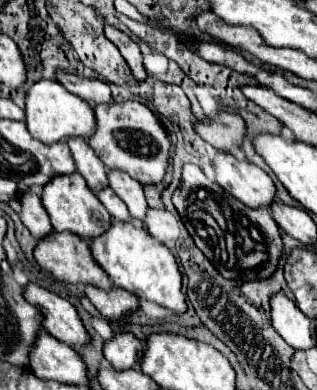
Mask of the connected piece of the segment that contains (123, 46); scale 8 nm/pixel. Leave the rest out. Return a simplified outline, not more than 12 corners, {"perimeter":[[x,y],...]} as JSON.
{"perimeter":[[104,25],[104,35],[120,49],[138,81],[146,79],[140,47],[120,29]]}

